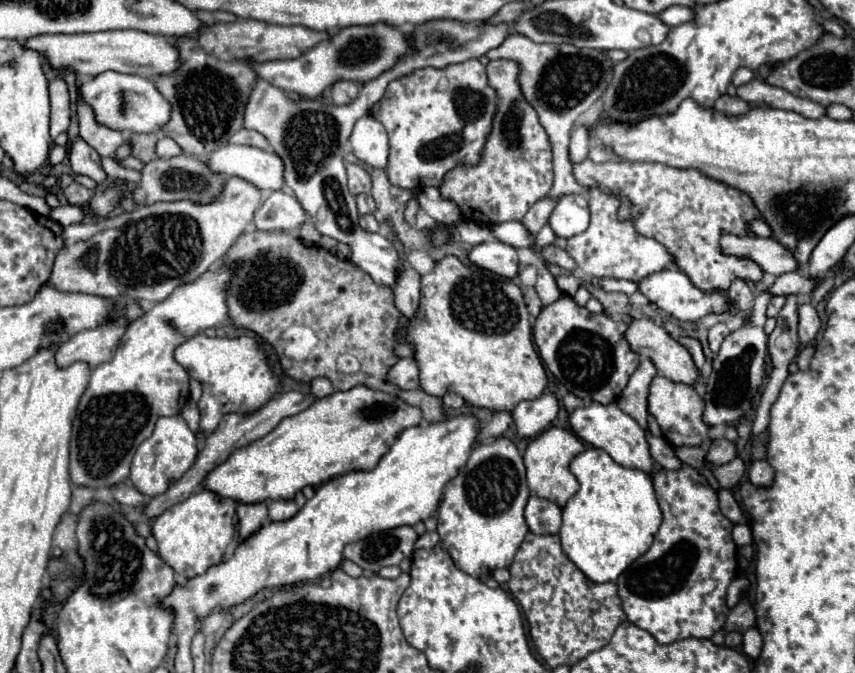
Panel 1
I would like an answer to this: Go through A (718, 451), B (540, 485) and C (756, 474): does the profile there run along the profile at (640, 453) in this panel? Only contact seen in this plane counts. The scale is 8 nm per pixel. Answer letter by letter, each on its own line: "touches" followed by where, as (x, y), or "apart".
A: apart
B: touches (577, 435)
C: apart

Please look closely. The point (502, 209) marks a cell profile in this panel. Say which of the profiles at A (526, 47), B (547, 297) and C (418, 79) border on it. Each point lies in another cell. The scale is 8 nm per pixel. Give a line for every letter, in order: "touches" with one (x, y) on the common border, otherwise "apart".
A: touches (537, 115)
B: apart
C: touches (488, 130)

